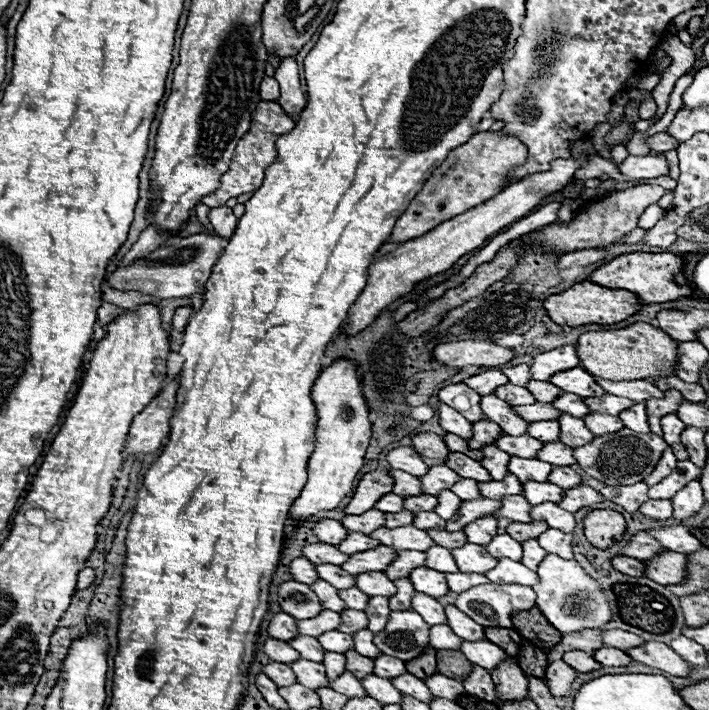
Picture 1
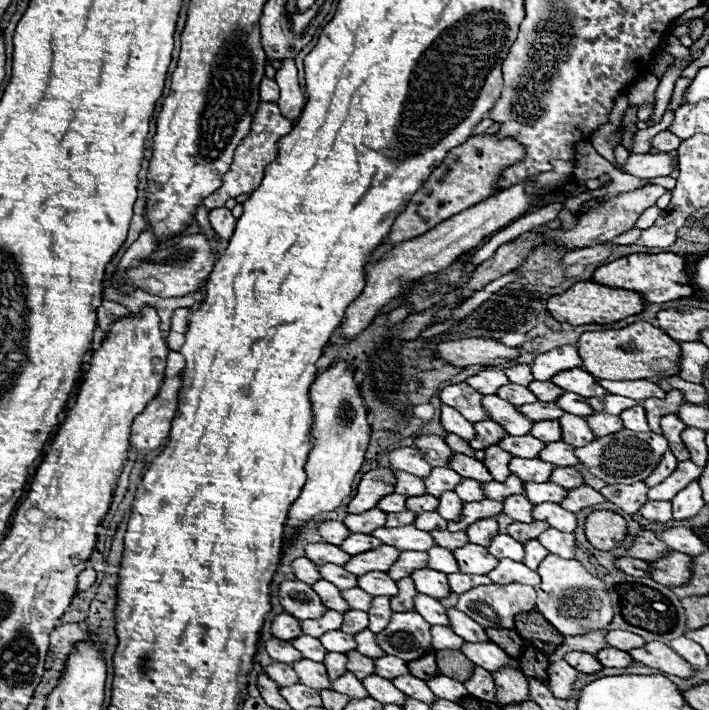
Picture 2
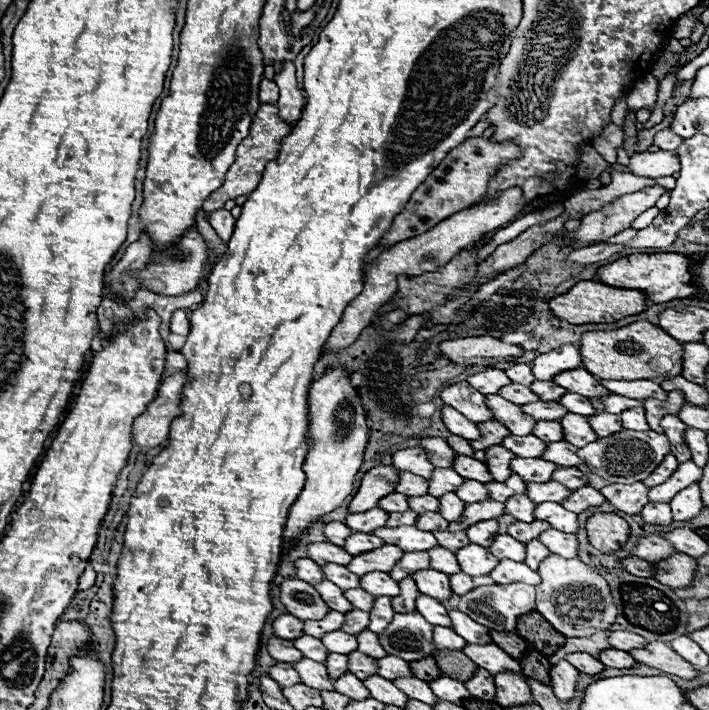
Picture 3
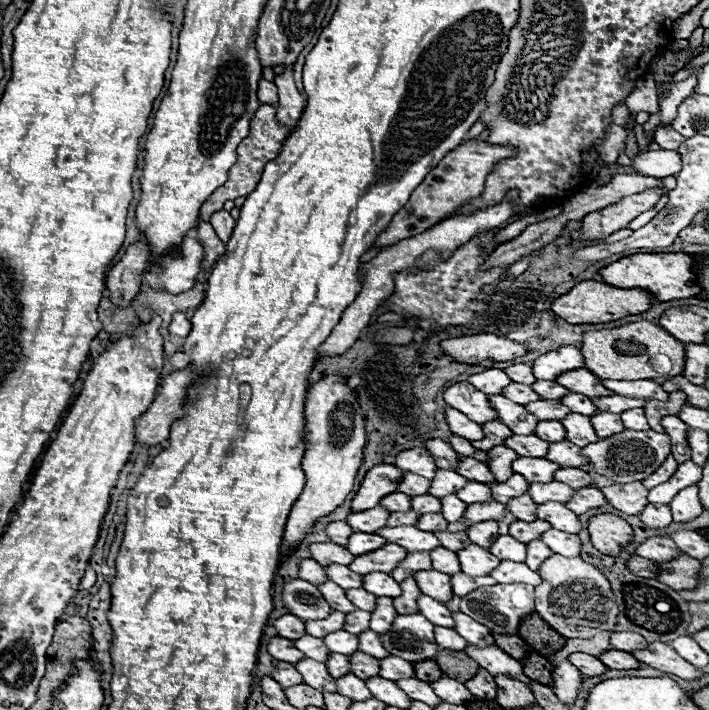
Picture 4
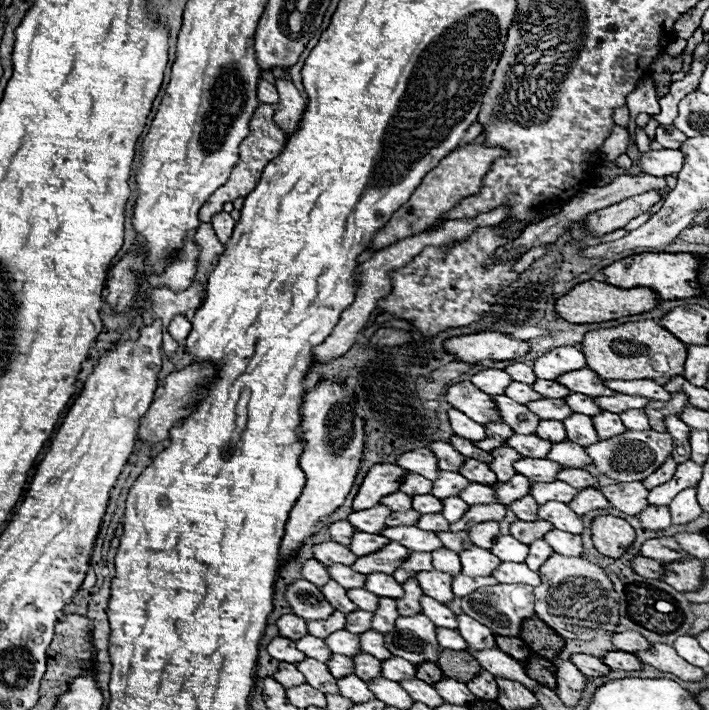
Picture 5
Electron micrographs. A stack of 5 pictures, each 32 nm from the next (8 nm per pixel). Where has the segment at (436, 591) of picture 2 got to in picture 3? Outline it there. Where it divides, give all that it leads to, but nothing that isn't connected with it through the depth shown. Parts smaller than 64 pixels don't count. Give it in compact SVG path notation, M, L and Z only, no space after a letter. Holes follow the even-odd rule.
M416 570L412 574L418 590L426 596L432 596L436 600L448 600L452 596L450 584L448 584L448 574L438 572L438 570Z

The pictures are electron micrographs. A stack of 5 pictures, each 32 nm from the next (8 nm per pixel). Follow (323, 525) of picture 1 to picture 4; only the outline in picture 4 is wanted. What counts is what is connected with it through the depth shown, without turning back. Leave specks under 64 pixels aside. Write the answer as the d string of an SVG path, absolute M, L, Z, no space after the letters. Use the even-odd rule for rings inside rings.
M330 522L326 526L326 534L330 542L344 546L344 542L348 542L348 534L352 534L352 528L346 522Z

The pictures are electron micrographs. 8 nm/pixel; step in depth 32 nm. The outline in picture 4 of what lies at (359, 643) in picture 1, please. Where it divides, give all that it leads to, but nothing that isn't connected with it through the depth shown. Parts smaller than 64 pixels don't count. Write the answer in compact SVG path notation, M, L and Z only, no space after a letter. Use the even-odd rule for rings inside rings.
M366 630L364 634L360 634L360 636L358 636L358 642L360 642L358 650L364 652L364 654L368 654L368 656L374 656L374 658L378 658L378 660L390 656L388 650L384 650L384 646L382 646L382 642L380 642L380 634L376 634L376 632L372 632L372 630Z

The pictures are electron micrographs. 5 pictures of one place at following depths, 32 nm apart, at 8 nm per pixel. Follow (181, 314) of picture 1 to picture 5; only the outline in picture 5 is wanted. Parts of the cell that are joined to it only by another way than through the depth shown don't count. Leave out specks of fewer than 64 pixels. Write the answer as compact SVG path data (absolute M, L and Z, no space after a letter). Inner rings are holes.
M176 314L168 326L168 332L172 334L172 338L178 340L180 350L184 352L184 338L190 334L190 320L184 314Z

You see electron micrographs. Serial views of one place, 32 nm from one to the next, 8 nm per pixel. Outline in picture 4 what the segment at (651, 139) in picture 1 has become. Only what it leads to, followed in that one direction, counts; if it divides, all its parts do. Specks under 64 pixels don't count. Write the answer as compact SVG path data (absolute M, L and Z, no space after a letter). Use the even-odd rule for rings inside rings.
M670 126L658 128L654 132L654 142L660 144L660 148L664 148L664 150L678 150L678 146L680 146L682 140L684 140L684 136L676 134L676 130L672 130Z

